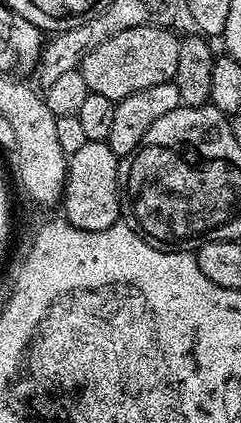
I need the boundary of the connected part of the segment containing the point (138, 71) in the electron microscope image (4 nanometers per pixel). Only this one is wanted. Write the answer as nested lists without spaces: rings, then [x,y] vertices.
[[[147,25],[129,27],[128,30],[120,31],[113,39],[106,40],[99,47],[85,55],[79,65],[79,74],[85,79],[88,90],[97,95],[105,95],[110,101],[120,101],[133,91],[141,91],[145,87],[153,87],[159,81],[164,80],[172,72],[173,66],[178,61],[178,49],[180,38],[170,28],[161,25]]]

